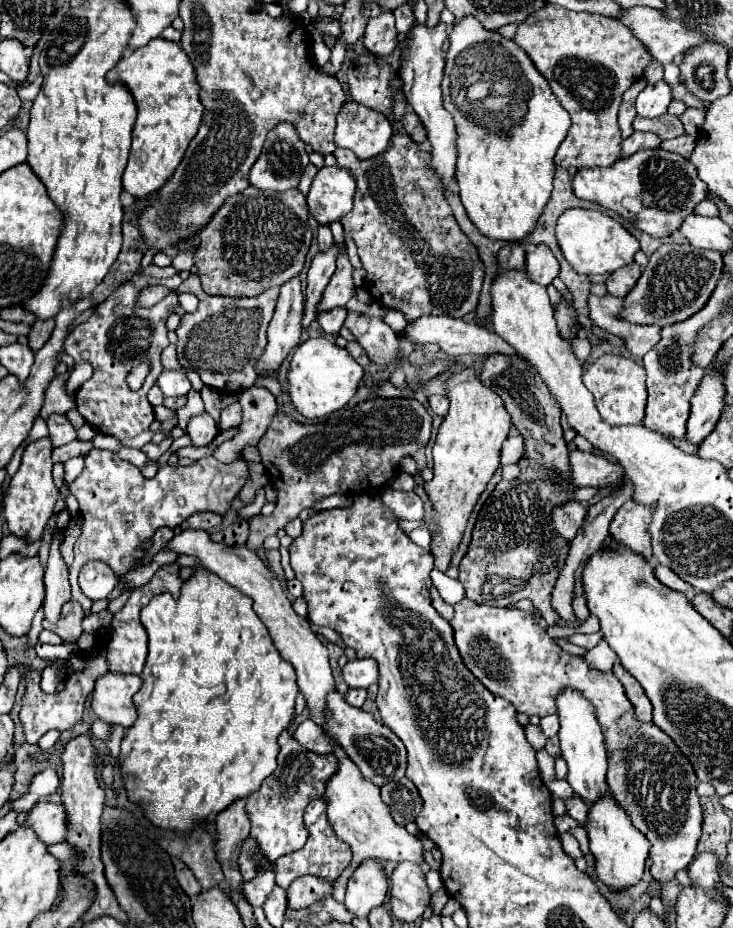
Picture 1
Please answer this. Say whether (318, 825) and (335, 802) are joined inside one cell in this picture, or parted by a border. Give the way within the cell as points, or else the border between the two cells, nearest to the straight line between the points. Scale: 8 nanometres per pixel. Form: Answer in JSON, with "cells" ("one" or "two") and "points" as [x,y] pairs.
{"cells":"two","points":[[321,798],[325,799],[327,818],[336,837],[340,838],[340,841],[347,843],[353,853],[350,866],[335,881]]}

